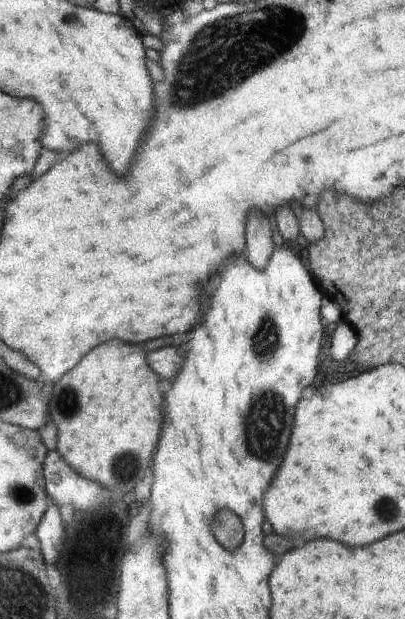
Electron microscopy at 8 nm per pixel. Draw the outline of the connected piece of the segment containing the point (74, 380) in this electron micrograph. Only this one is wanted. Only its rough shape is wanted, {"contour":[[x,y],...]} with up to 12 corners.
{"contour":[[101,344],[49,388],[56,450],[131,494],[161,440],[161,378]]}

